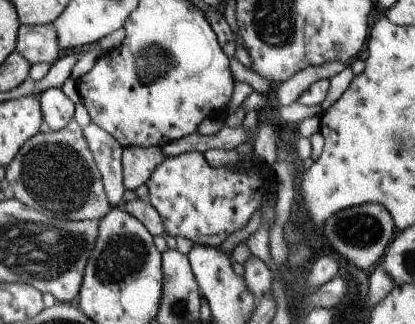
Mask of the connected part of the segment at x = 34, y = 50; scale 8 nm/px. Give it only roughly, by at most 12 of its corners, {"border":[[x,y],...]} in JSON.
{"border":[[53,24],[21,25],[16,52],[30,65],[59,59]]}

